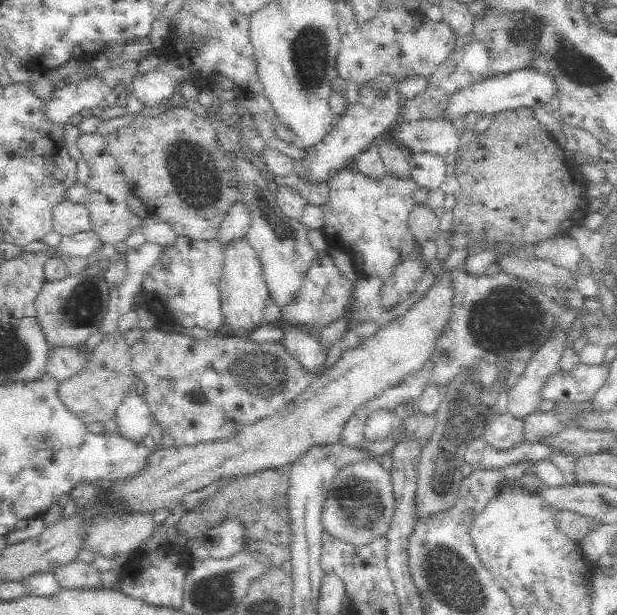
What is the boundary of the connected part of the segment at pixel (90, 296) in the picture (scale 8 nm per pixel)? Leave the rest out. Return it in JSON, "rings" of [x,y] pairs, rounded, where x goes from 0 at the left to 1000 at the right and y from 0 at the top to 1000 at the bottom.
{"rings":[[[152,418],[130,446],[70,460],[55,488],[55,519],[71,541],[79,574],[88,567],[123,567],[133,563],[162,530],[175,507],[178,467],[167,452],[167,441],[177,428],[175,418]]]}

